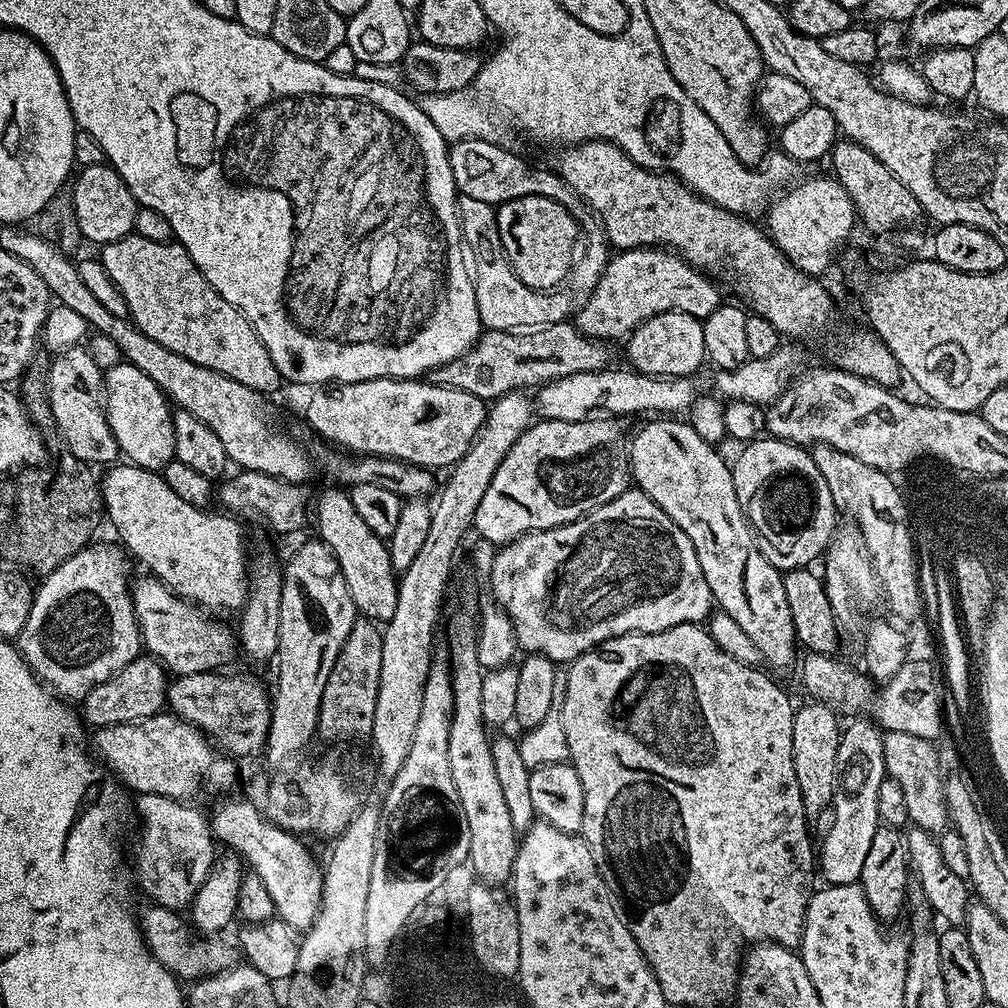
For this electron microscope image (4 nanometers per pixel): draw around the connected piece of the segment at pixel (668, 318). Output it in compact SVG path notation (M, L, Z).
M667 312L666 314L658 314L646 318L644 322L637 326L632 335L627 337L628 344L628 360L633 369L647 376L674 376L691 377L692 372L696 372L700 368L700 363L705 363L704 355L704 339L702 338L703 323L697 317L690 314L682 314L681 312Z

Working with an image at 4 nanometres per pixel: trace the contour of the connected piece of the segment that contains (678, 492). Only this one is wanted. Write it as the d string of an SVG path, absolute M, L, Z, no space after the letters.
M652 418L632 436L632 449L626 455L630 465L630 476L635 487L645 492L671 520L679 526L682 534L690 538L694 554L698 554L698 566L706 574L706 582L712 591L713 601L719 611L730 614L746 638L754 642L757 657L769 669L788 668L796 660L798 641L794 628L794 618L790 616L790 602L786 602L786 586L781 569L775 568L756 545L756 537L748 519L738 506L738 494L734 494L734 482L729 461L716 453L717 449L708 444L692 428L691 423L680 418Z

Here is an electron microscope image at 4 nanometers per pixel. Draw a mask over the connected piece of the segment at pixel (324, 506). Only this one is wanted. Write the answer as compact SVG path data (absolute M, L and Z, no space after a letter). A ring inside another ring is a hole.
M340 486L331 487L314 500L314 524L316 520L319 539L332 551L334 558L338 558L342 578L346 578L357 613L373 622L386 622L394 618L394 606L398 606L398 576L392 567L387 543L358 518L358 510L354 510L348 492Z

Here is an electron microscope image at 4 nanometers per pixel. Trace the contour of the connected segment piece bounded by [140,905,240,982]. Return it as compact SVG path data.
M160 905L148 907L144 916L141 915L140 925L152 956L158 958L164 966L173 972L179 979L186 978L188 982L201 979L207 975L216 975L231 968L239 959L237 947L220 940L219 937L197 937L192 943L191 929L179 917L181 916L175 909L164 908Z

